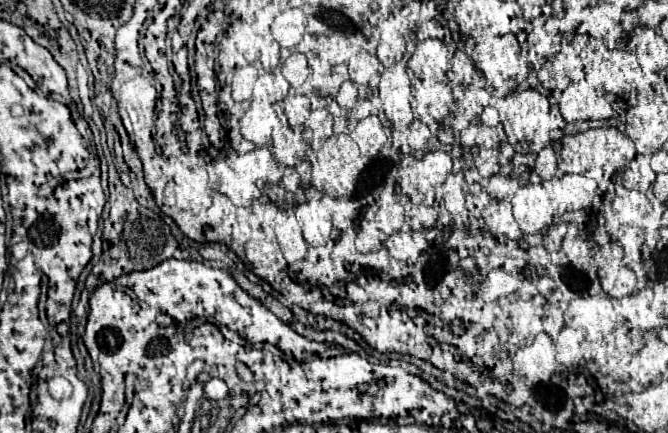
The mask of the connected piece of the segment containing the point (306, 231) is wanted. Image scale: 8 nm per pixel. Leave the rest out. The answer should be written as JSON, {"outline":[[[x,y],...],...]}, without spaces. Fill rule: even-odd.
{"outline":[[[324,197],[306,200],[296,207],[296,217],[301,222],[303,236],[312,246],[323,246],[330,239],[332,216],[324,207]]]}

